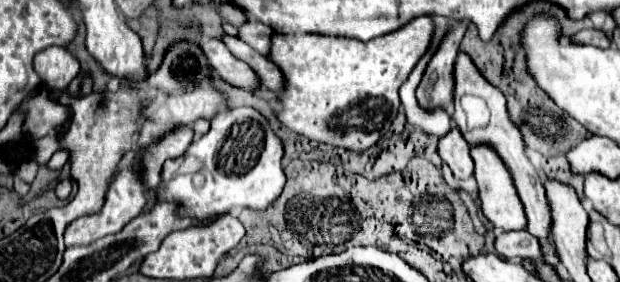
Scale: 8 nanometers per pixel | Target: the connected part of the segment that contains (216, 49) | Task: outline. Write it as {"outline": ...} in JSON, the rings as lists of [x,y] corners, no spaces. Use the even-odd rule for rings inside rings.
{"outline":[[[220,39],[204,41],[204,57],[208,59],[212,71],[224,81],[236,87],[244,87],[244,89],[256,87],[254,71],[240,59],[232,57],[232,53],[226,49],[226,45]]]}

